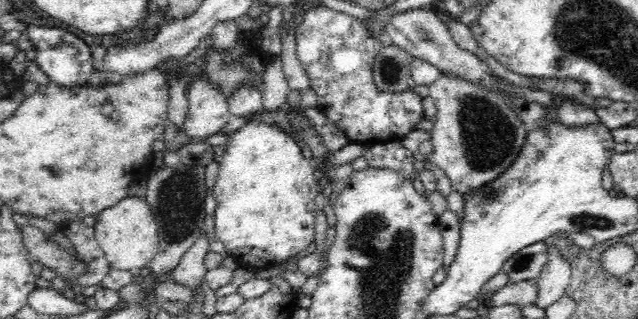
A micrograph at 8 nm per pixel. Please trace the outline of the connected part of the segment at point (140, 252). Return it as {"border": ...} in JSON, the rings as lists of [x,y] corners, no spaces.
{"border":[[[127,197],[97,215],[94,235],[108,263],[115,269],[138,272],[159,253],[159,233],[155,215],[144,199]]]}

